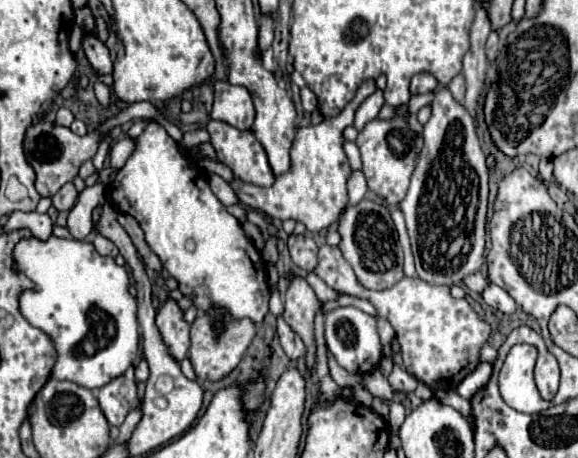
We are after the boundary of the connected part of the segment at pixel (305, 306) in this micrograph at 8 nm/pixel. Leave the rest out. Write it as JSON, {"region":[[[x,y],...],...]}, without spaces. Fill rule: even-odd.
{"region":[[[287,273],[287,279],[289,279],[289,289],[285,293],[285,321],[289,323],[289,327],[305,341],[307,345],[307,365],[309,369],[313,367],[315,363],[315,339],[313,339],[313,317],[317,313],[317,307],[319,307],[319,299],[313,291],[313,287],[307,283],[307,279],[295,275],[295,273]]]}

